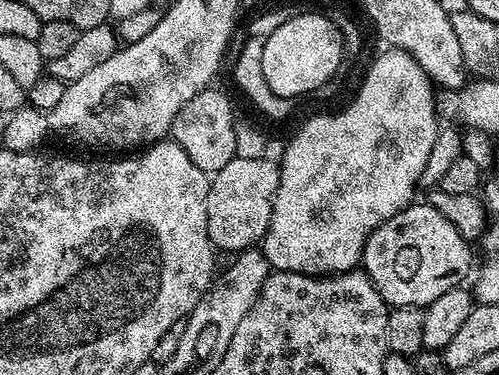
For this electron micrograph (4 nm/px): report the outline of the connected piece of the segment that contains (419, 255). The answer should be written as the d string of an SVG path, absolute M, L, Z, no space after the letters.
M411 204L387 220L365 242L363 269L375 284L385 305L430 306L443 292L462 285L473 262L470 243L465 241L448 220L427 204Z

